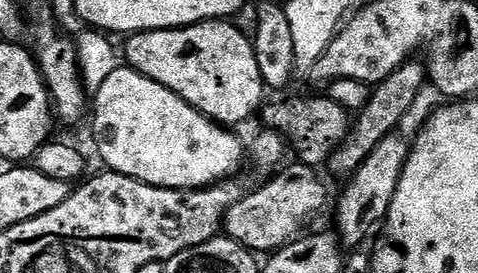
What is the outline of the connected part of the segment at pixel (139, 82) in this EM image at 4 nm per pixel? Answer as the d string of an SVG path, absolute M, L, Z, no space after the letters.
M128 65L118 66L103 89L99 89L91 99L91 119L93 115L93 135L97 138L97 151L101 154L104 166L132 179L143 181L156 187L211 187L215 183L228 180L241 167L241 158L246 158L247 151L241 148L239 140L233 136L230 128L213 122L201 111L195 110L181 96L171 93L163 85L141 75Z

